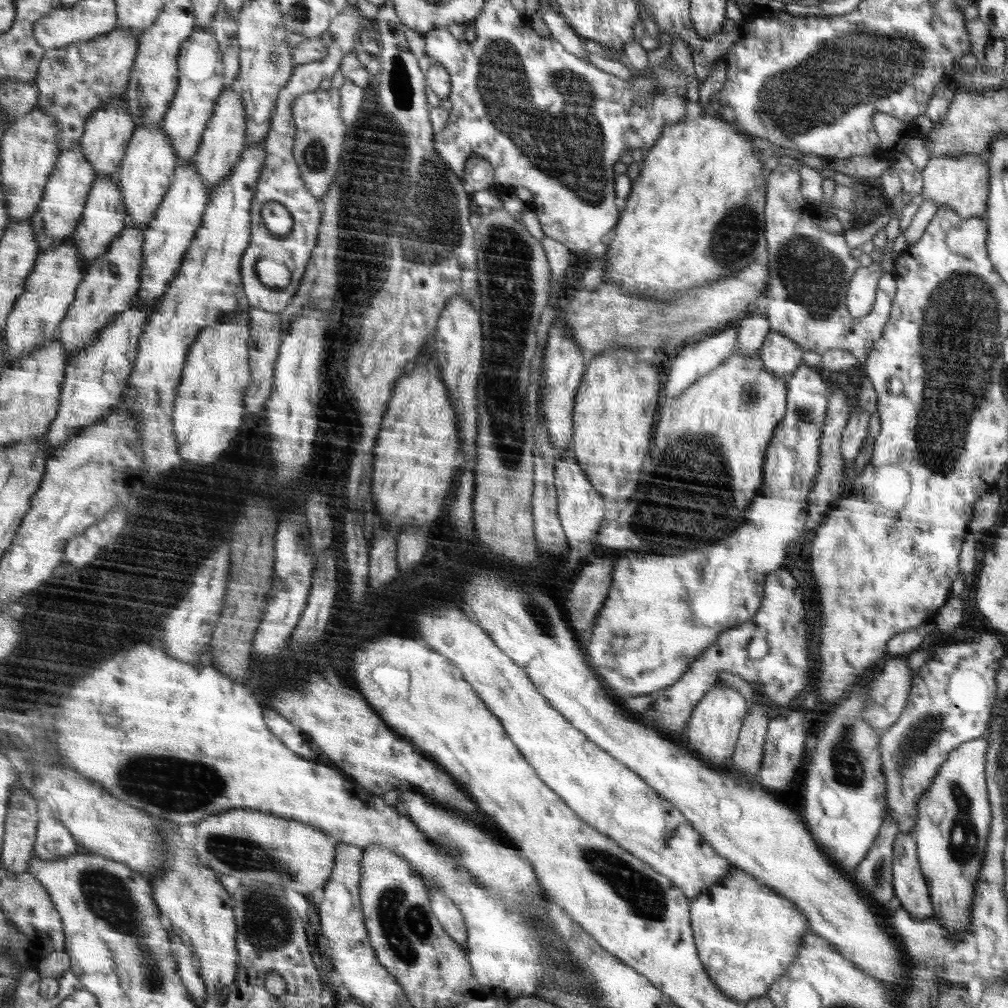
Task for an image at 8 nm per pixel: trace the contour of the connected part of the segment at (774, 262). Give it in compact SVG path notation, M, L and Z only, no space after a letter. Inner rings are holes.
M778 165L771 170L767 181L768 200L766 201L766 238L769 238L767 265L770 266L770 284L767 290L767 319L772 331L789 336L804 351L816 351L821 356L830 349L849 350L859 364L865 364L873 345L882 336L892 312L896 288L890 288L890 273L880 276L876 286L876 296L872 312L866 317L856 317L849 313L848 303L844 302L849 292L849 284L854 273L861 268L852 260L843 234L826 232L814 224L812 208L806 208L808 202L800 194L800 173L796 168Z

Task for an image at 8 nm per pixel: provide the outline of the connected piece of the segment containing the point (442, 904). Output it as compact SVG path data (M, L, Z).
M431 887L430 906L433 906L434 914L449 934L457 943L464 948L468 942L468 927L464 926L461 909L448 894L438 887Z

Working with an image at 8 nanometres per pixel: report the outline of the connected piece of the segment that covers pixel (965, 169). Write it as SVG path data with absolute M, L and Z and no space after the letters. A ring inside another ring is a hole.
M960 154L954 157L932 157L924 170L923 200L934 201L939 208L950 207L963 219L984 216L989 202L990 174L988 156L978 154Z

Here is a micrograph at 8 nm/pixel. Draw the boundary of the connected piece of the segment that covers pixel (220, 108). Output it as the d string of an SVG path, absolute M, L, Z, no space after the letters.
M232 84L232 87L228 87L221 93L220 100L217 101L217 106L213 110L213 118L205 131L204 140L192 161L192 164L197 167L198 174L202 176L202 182L205 183L210 196L233 176L232 170L245 151L247 133L248 115L245 111L245 102Z

